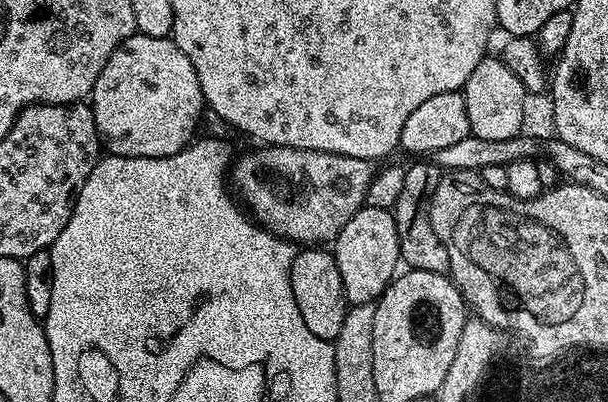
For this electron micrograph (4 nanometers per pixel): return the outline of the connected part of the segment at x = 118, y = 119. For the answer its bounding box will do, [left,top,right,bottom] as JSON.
[88,33,204,159]

